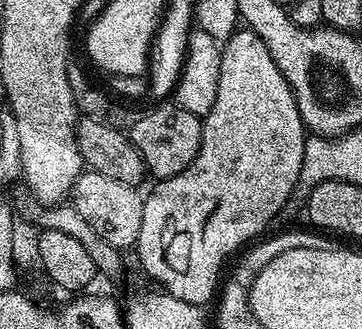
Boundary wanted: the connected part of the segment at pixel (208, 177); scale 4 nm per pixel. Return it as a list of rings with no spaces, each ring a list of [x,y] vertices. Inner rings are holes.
[[[237,30],[223,41],[218,95],[202,123],[202,142],[194,162],[190,162],[182,174],[159,181],[155,185],[157,188],[147,193],[142,210],[142,230],[134,252],[140,255],[145,274],[157,280],[163,291],[182,302],[204,306],[208,299],[211,301],[217,295],[225,271],[224,259],[232,255],[235,257],[245,245],[265,231],[263,228],[283,210],[284,203],[297,191],[302,170],[306,139],[302,114],[298,114],[296,99],[282,70],[274,66],[274,58],[270,58],[270,50],[266,50],[266,42],[262,42],[258,34]]]

